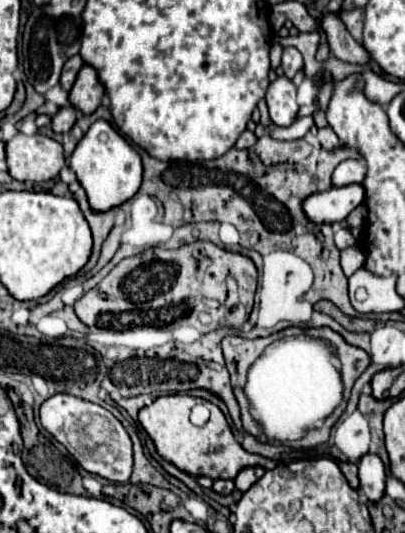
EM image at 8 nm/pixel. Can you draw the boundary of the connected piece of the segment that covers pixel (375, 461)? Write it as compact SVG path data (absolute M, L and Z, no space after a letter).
M364 455L358 463L360 469L360 489L364 491L364 495L368 497L368 501L380 501L380 497L384 495L384 481L386 481L386 473L384 473L384 465L380 461L378 455Z

